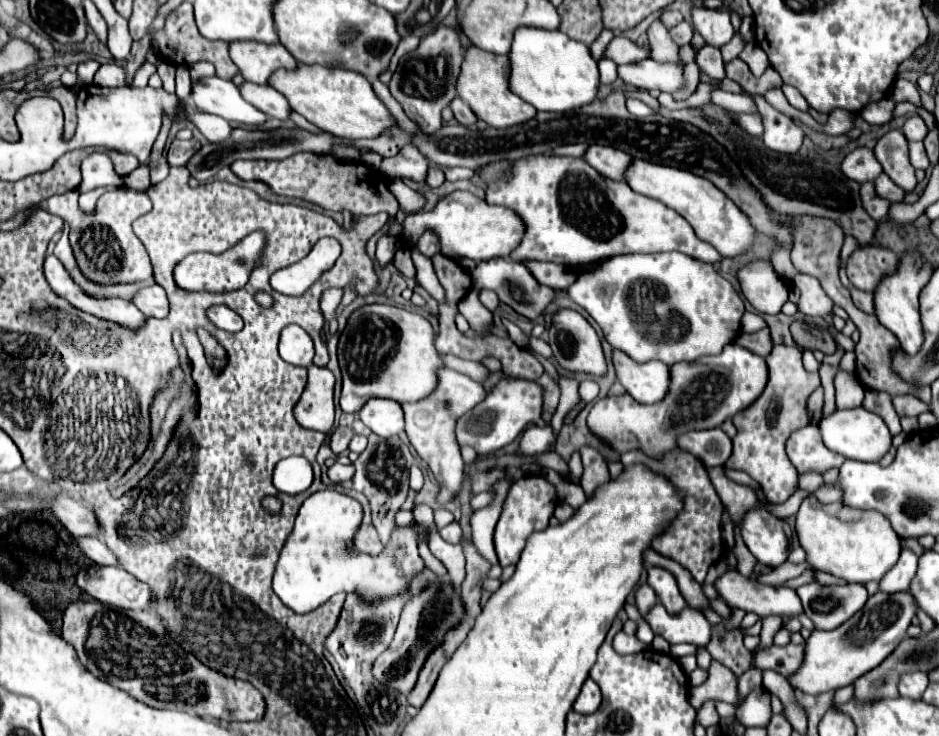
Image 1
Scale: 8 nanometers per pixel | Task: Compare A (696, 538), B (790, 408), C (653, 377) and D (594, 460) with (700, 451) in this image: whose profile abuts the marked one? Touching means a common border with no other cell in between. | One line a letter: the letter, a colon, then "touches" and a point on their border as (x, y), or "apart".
A: touches (694, 456)
B: touches (731, 452)
C: apart
D: apart

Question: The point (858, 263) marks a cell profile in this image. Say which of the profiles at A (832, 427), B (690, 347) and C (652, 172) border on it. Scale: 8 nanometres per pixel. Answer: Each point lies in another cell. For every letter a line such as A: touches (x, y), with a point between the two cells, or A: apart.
A: apart
B: apart
C: apart

